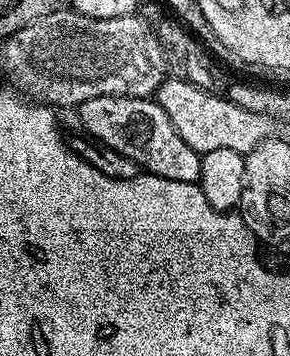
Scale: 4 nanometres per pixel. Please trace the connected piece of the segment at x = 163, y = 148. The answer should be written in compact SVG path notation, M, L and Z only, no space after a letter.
M95 97L86 99L78 107L80 113L80 125L87 136L93 137L95 141L106 143L106 147L114 147L126 159L134 159L134 163L140 165L145 174L158 177L162 181L177 181L178 183L196 183L200 179L201 154L194 151L194 147L188 146L186 139L174 131L174 123L166 111L155 99L147 97Z

